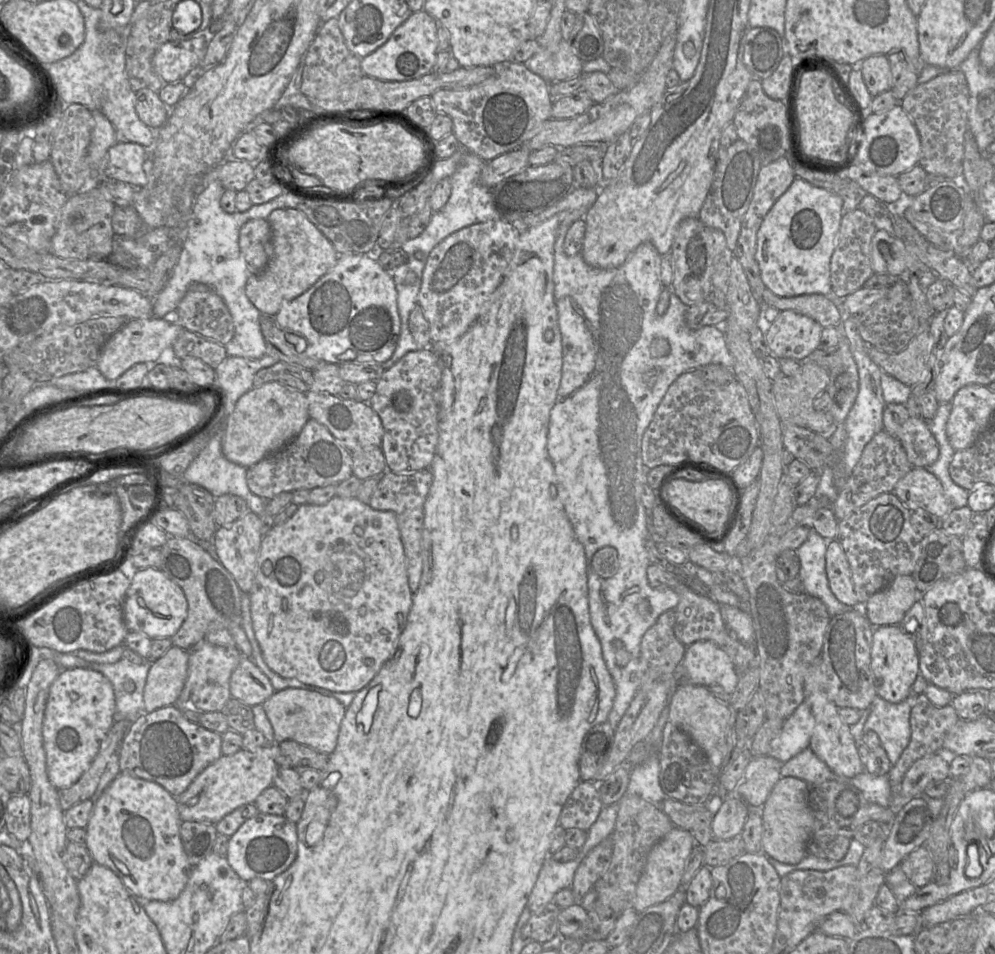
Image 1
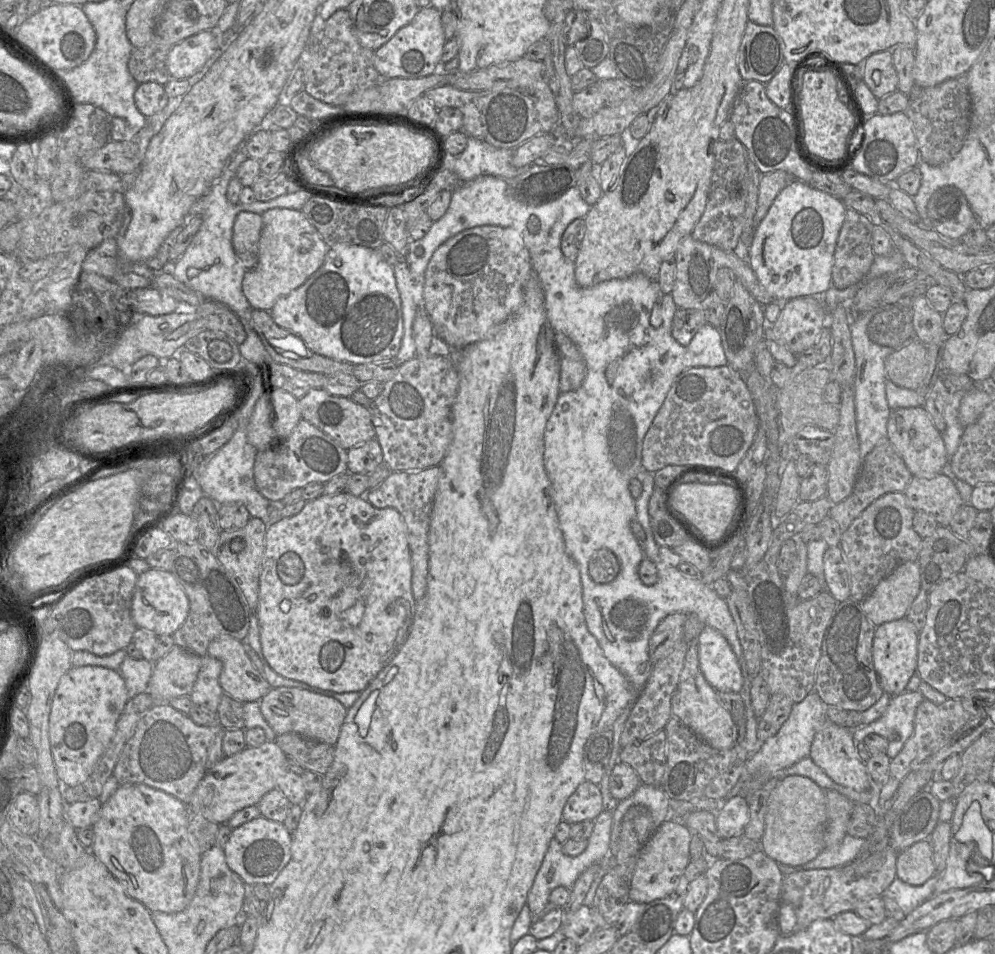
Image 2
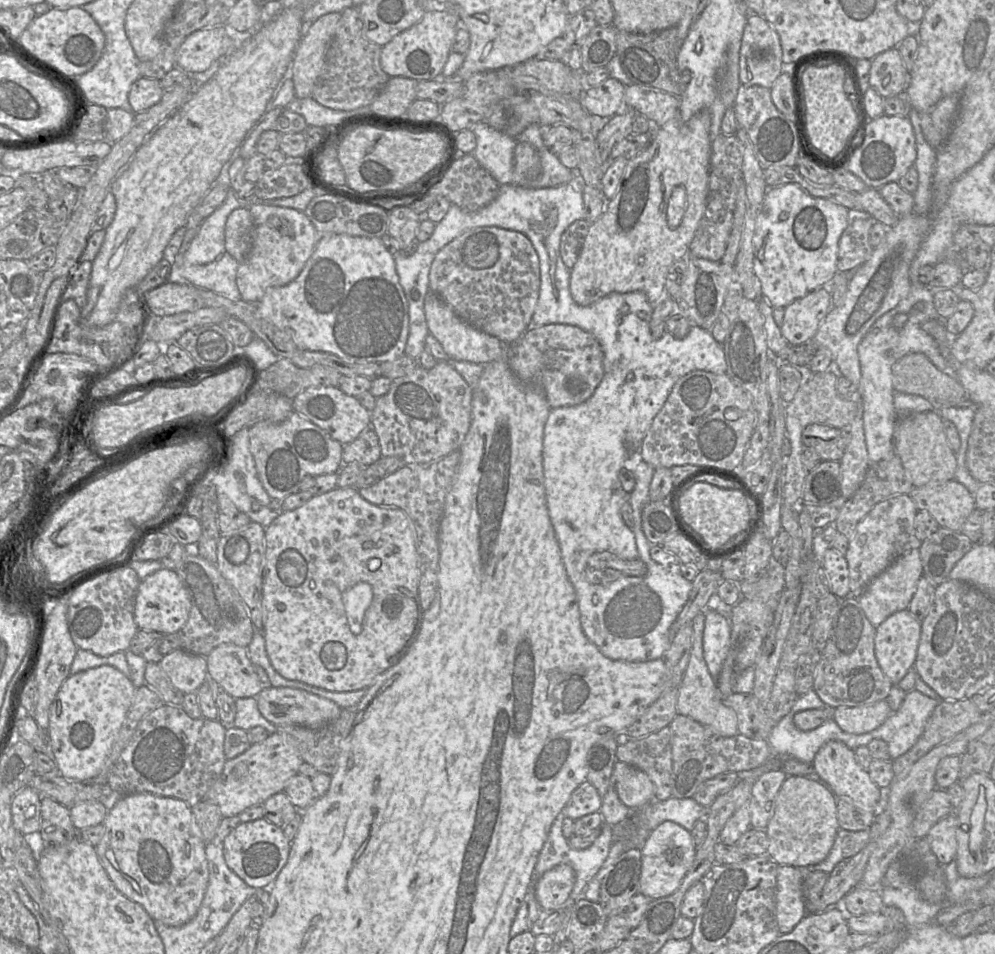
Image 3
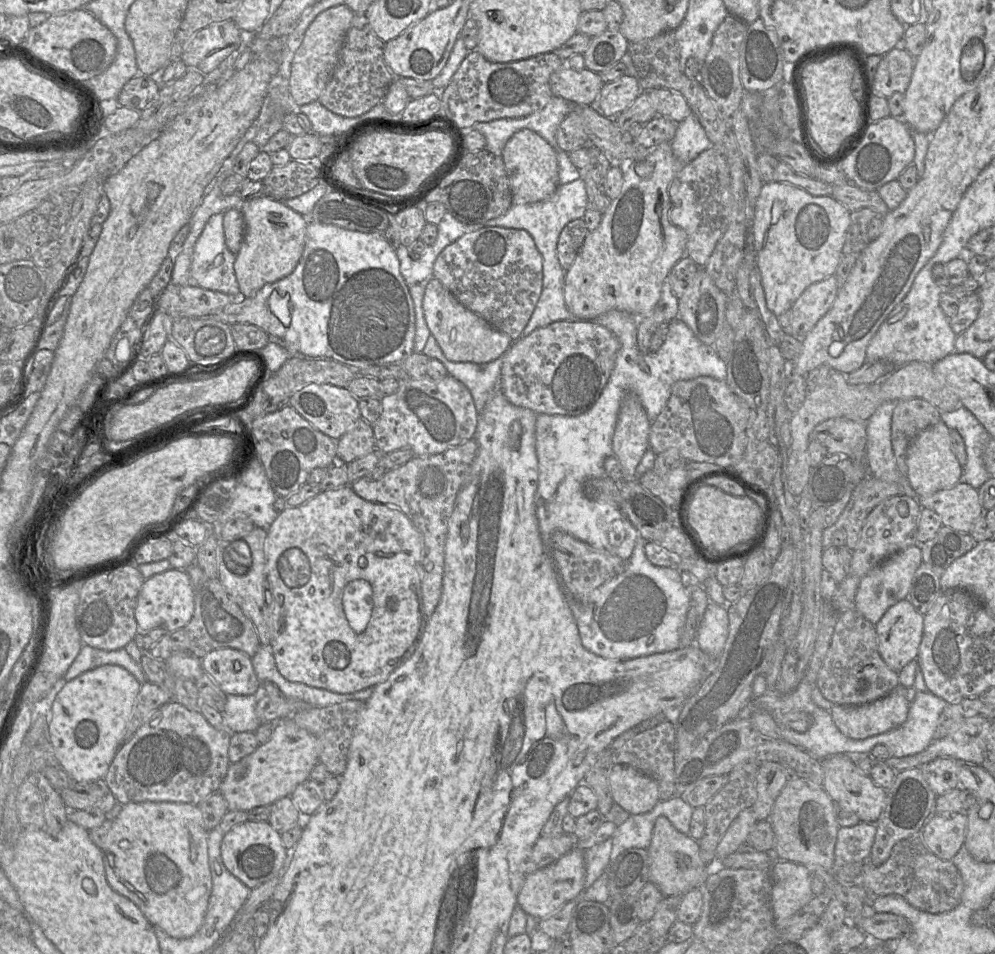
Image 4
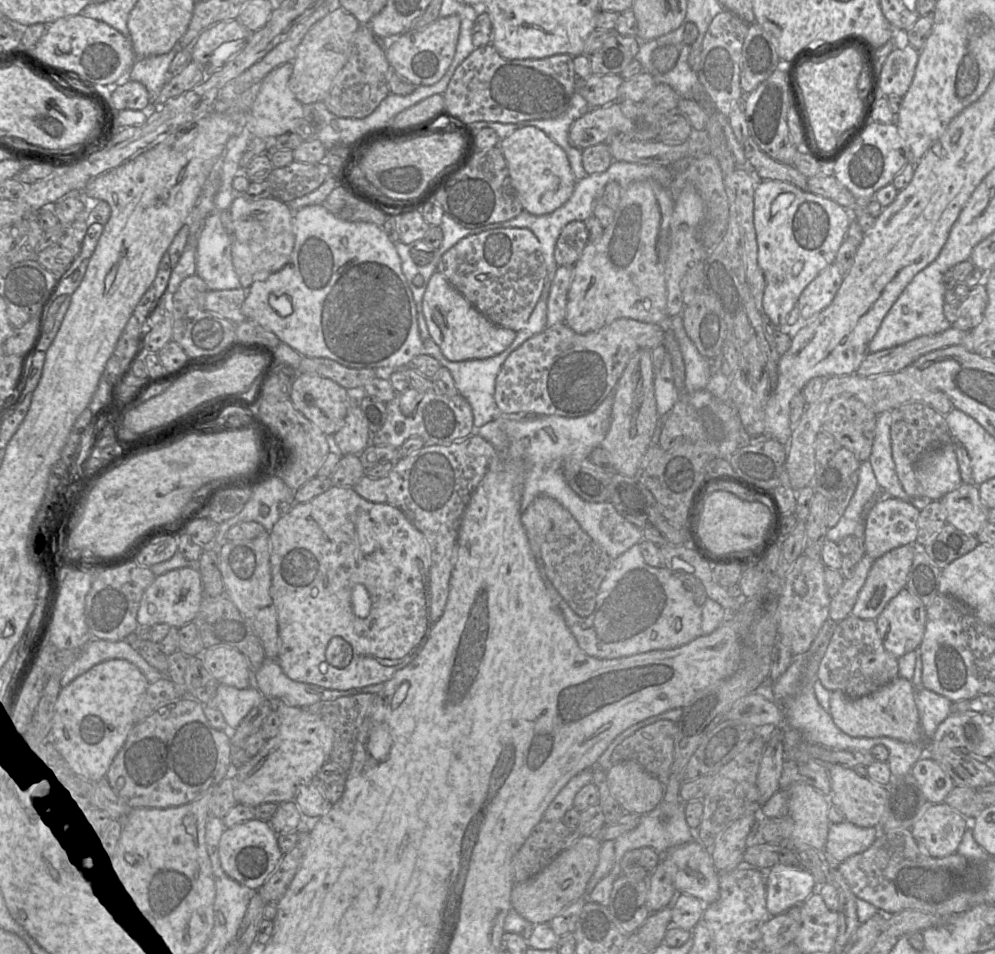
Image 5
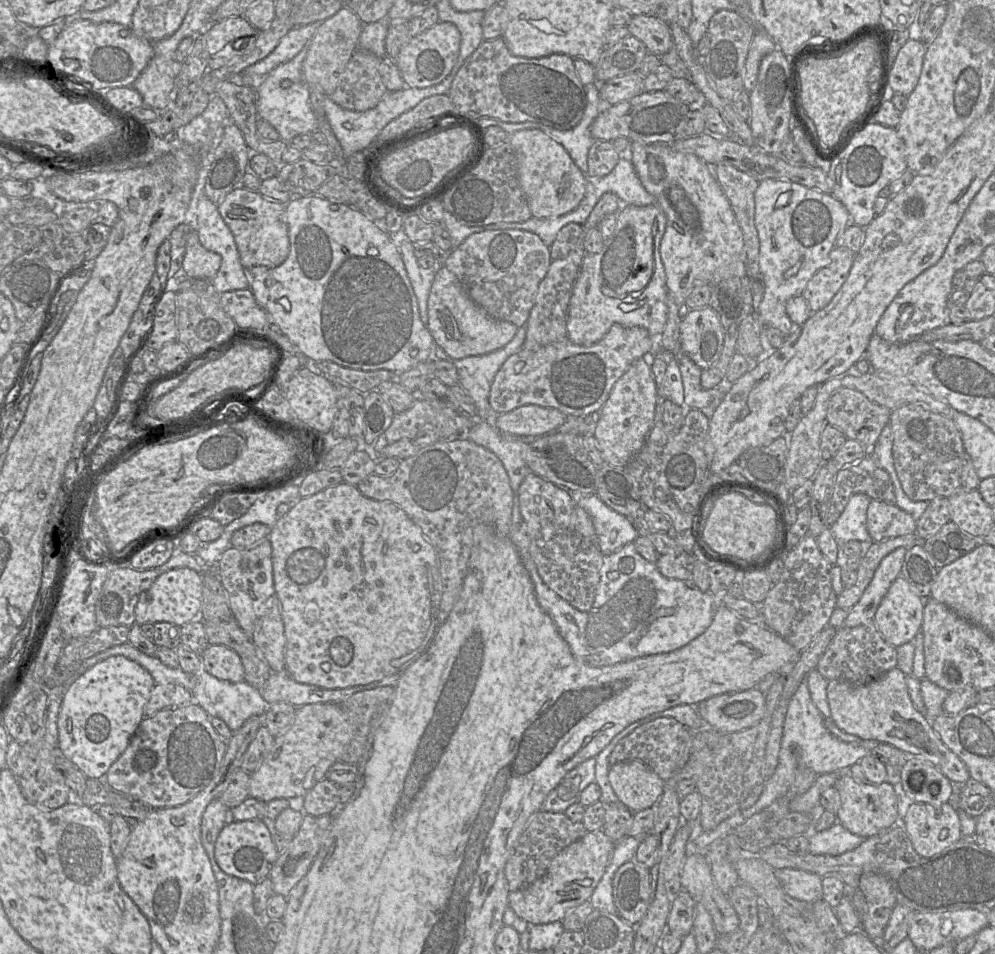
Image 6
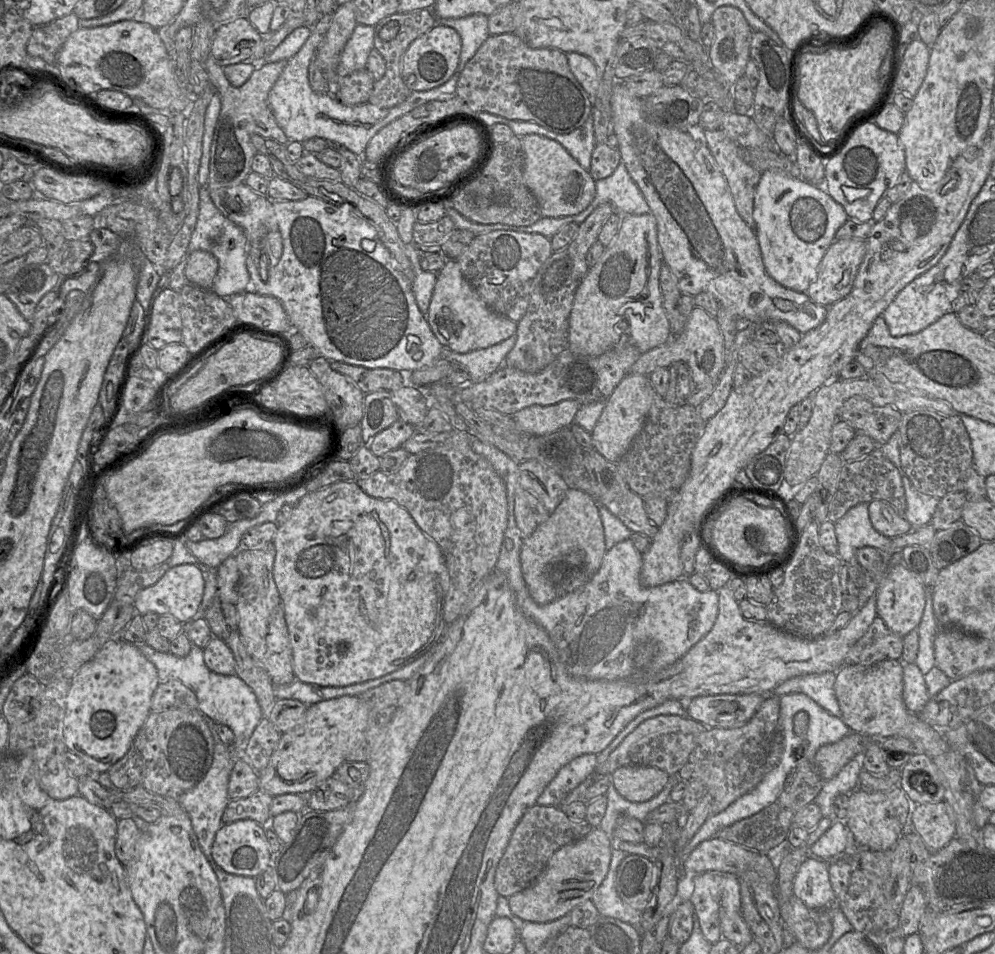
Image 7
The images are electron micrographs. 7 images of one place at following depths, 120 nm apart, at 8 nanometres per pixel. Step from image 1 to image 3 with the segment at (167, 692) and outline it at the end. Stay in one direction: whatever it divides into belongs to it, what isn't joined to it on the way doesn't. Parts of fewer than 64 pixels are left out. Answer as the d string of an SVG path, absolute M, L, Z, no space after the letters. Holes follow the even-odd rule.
M182 648L163 655L159 664L173 685L185 694L196 693L208 679L206 657Z

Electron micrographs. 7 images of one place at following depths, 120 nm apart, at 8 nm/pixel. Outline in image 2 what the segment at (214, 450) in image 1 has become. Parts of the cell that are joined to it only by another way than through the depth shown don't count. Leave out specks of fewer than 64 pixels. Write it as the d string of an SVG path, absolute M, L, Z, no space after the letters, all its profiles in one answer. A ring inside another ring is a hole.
M256 375L254 376L252 393L239 414L236 416L238 426L231 439L212 456L200 460L196 467L193 467L194 469L192 470L191 475L193 475L197 480L204 495L213 499L217 504L242 503L247 508L251 517L261 519L268 526L282 518L281 509L283 508L284 504L282 501L274 501L274 503L271 503L271 500L265 498L257 489L253 473L253 466L257 450L247 440L248 423L250 421L254 406L263 393L264 391L262 387L261 375Z

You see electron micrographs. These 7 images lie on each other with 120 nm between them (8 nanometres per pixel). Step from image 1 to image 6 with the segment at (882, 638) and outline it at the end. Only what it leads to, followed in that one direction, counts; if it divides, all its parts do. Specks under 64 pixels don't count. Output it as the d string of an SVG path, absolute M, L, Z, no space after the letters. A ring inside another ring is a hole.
M900 575L881 600L873 620L884 640L897 648L913 641L921 631L924 607L924 598Z

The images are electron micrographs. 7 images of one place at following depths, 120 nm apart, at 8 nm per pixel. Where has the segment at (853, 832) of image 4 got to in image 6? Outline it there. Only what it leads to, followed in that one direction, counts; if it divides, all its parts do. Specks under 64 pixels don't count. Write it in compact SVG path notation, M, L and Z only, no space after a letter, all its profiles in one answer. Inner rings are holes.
M840 822L829 829L809 834L809 852L819 855L840 855L857 848L866 838L853 834Z

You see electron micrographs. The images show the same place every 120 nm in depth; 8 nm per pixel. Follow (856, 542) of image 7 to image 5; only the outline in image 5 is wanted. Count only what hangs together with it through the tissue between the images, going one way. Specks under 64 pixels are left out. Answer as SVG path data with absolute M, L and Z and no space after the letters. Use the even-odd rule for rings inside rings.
M870 461L861 462L858 469L857 488L838 523L828 528L826 539L838 543L844 537L853 535L881 492Z

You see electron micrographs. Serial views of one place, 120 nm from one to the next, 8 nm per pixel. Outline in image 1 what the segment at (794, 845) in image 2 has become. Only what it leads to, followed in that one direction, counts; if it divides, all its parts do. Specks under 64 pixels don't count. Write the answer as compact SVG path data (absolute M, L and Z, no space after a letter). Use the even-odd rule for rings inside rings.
M781 777L759 809L763 821L762 852L767 857L794 865L808 855L807 844L814 826L814 817L808 803L809 787L802 779Z

